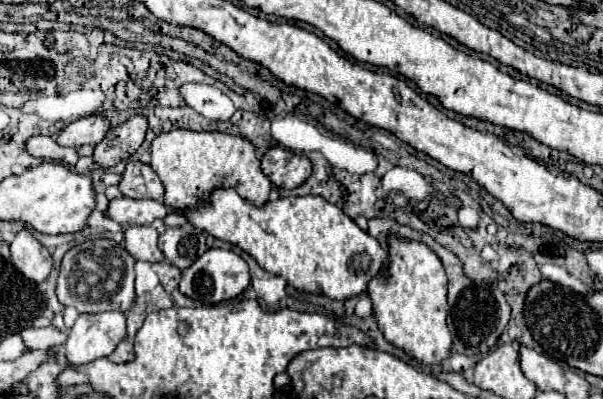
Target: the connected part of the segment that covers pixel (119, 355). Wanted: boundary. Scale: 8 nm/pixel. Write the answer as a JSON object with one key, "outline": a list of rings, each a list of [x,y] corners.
{"outline":[[[123,340],[115,352],[109,356],[111,362],[117,362],[117,364],[123,364],[123,362],[131,362],[135,358],[135,350],[133,350],[133,342],[129,340]]]}

